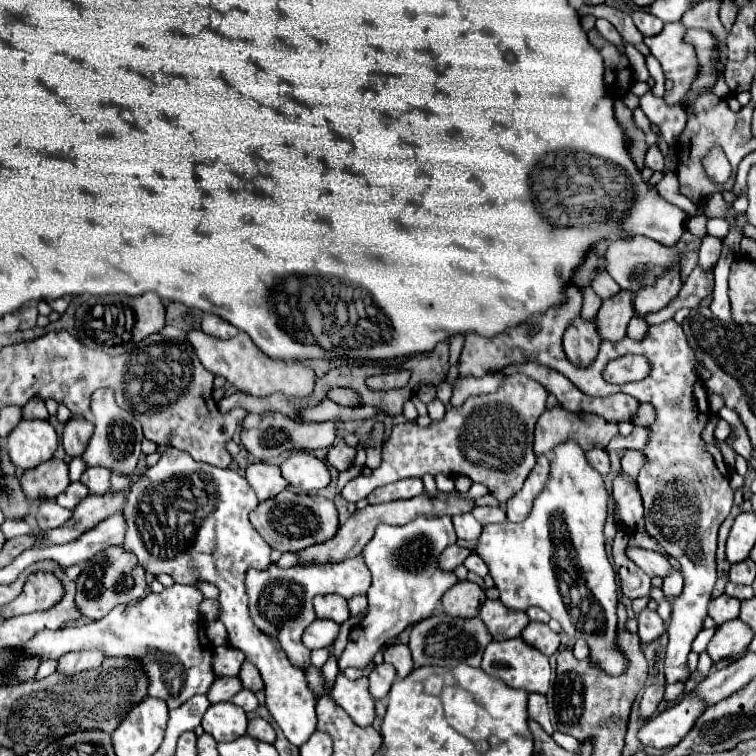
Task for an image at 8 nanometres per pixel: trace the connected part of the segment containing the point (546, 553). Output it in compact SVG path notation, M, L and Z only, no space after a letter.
M566 441L566 443L560 443L556 445L556 449L552 449L552 459L550 459L550 475L548 475L548 481L542 489L542 493L536 497L534 501L534 507L530 511L530 515L522 521L522 523L498 523L498 525L484 525L482 529L482 535L478 537L478 549L476 553L488 563L490 567L490 575L496 583L496 589L500 591L500 601L510 607L510 609L520 609L520 611L526 611L528 607L536 605L536 607L542 607L544 611L550 613L552 619L560 621L562 629L566 635L570 637L584 637L586 643L590 645L590 657L594 663L602 665L602 669L608 673L608 675L620 675L624 673L626 669L626 657L616 649L616 605L618 605L618 599L616 599L616 591L618 591L618 583L616 583L616 575L614 575L614 569L606 557L606 551L604 551L604 535L602 535L602 529L604 529L604 523L606 523L606 517L608 517L608 491L606 491L606 485L604 485L604 479L602 475L590 467L588 459L586 459L586 453L584 449L580 449L580 445L576 445L576 441Z

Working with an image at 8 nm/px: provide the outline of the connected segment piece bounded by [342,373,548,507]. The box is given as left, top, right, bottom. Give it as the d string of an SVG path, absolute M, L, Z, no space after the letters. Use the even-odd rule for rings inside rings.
M518 375L504 377L498 391L490 395L474 395L466 399L464 405L452 407L440 421L432 421L428 427L418 427L414 421L398 423L392 429L390 439L382 449L382 463L374 469L370 477L356 477L346 483L342 497L346 501L358 503L366 499L376 487L396 483L400 479L424 477L424 475L466 475L474 483L488 487L498 499L500 507L516 495L528 473L536 463L532 451L534 425L538 417L546 411L548 391L534 379Z

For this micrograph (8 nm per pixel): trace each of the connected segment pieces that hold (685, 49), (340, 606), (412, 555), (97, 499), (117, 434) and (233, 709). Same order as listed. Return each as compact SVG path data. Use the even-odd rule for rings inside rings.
M676 21L676 23L664 25L662 33L644 39L644 43L650 47L650 53L660 61L664 69L664 77L674 81L672 103L666 103L666 105L678 105L688 93L690 83L698 73L694 47L682 41L684 29L686 27L680 21ZM680 87L682 87L682 93L680 93Z
M316 595L312 603L314 603L318 619L330 619L336 623L344 623L350 617L348 603L340 595Z
M418 517L404 527L376 527L376 535L362 551L366 567L372 573L372 585L368 589L370 609L364 621L350 631L350 641L338 657L340 671L348 667L364 669L374 653L396 639L408 625L414 625L432 615L442 595L458 583L458 577L452 571L444 571L438 565L438 549L446 549L454 541L456 533L450 517Z
M108 491L104 495L88 495L84 501L80 501L80 505L72 511L72 517L62 527L44 531L42 541L46 545L76 541L82 533L92 529L96 523L100 523L106 517L120 511L124 505L124 497L126 495L122 491L120 493Z
M98 389L92 395L92 423L96 425L94 435L88 443L88 449L84 451L82 459L88 463L88 467L92 465L100 465L106 467L110 471L118 471L124 475L130 475L140 459L140 443L142 443L142 427L140 423L134 419L132 413L124 411L116 399L112 389Z
M234 703L210 705L202 717L202 729L216 741L232 741L246 733L246 713Z

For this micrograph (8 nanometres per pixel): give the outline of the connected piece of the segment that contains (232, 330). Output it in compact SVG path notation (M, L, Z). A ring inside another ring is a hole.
M204 313L202 331L212 335L212 337L218 337L218 339L230 339L238 333L238 329L234 325L230 325L228 321L224 321L224 319L220 319L218 315L212 315L212 313Z

